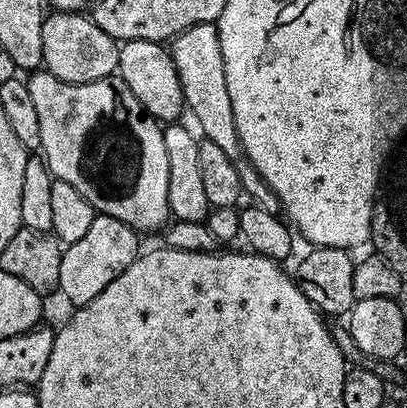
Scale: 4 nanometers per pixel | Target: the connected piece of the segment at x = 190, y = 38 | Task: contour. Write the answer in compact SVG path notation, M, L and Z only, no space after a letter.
M214 22L197 24L181 32L170 43L171 58L175 61L177 76L181 80L183 105L195 117L199 125L198 133L206 141L217 144L225 151L225 156L235 162L237 176L241 176L241 188L254 205L271 214L279 214L281 207L277 196L265 184L265 180L251 166L249 159L244 158L243 149L237 136L237 120L233 120L233 103L229 100L229 88L225 85L225 56L221 56L219 27Z

